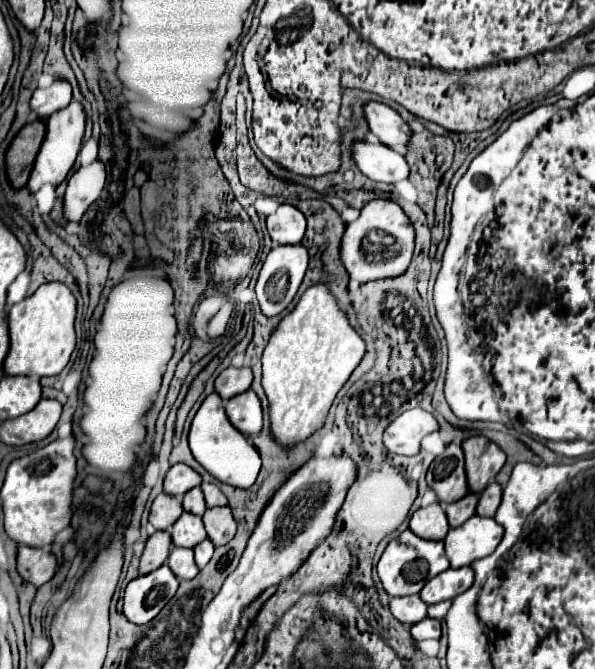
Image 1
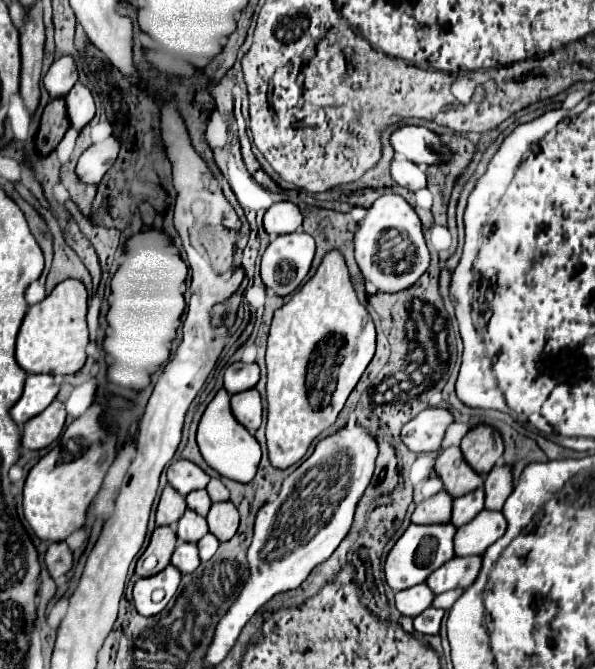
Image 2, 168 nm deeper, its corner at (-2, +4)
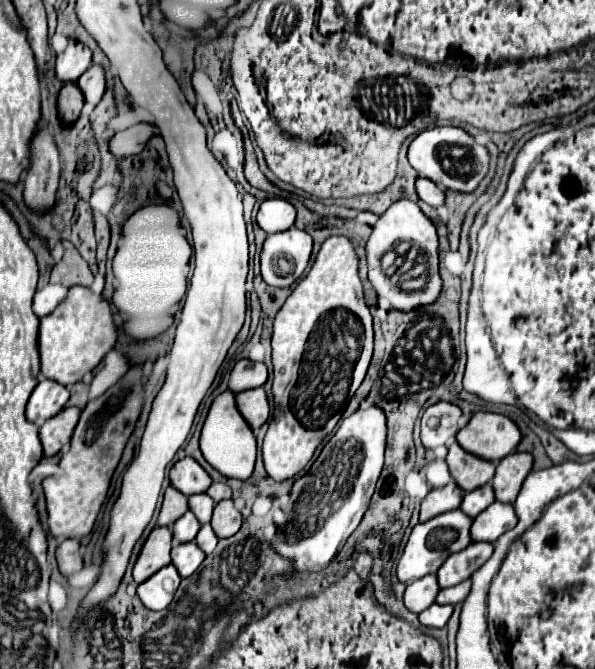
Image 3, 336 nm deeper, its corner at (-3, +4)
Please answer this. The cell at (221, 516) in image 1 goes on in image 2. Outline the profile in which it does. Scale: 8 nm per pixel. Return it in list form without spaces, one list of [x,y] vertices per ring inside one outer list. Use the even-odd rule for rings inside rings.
[[[213,503],[211,511],[207,515],[207,525],[209,531],[219,539],[219,541],[229,541],[239,527],[239,513],[233,503]]]

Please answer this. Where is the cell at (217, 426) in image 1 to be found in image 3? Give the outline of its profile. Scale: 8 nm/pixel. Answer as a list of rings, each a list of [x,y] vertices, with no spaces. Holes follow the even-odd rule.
[[[224,391],[214,399],[208,411],[208,417],[204,421],[204,427],[202,427],[200,449],[202,449],[204,459],[224,477],[248,479],[252,475],[252,469],[256,463],[256,437],[252,429],[248,427],[248,423],[244,421],[244,417],[240,415],[240,411],[236,409],[232,391]]]

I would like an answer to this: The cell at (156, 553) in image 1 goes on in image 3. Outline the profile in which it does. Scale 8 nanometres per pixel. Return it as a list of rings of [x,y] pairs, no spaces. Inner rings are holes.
[[[156,527],[135,562],[132,576],[136,583],[142,583],[152,577],[162,567],[170,565],[170,549],[172,549],[172,531],[168,527]]]

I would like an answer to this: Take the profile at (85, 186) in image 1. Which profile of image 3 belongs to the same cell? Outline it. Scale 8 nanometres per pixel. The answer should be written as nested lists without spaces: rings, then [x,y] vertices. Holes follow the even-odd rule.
[[[148,123],[128,127],[128,129],[112,135],[112,139],[108,141],[108,149],[114,157],[136,155],[144,149],[144,145],[152,133],[156,133],[156,129],[154,129],[154,125],[148,125]]]

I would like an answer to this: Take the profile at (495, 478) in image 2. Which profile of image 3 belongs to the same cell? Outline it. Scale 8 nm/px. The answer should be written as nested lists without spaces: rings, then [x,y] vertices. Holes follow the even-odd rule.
[[[510,453],[496,465],[496,475],[492,479],[496,501],[514,503],[516,495],[522,487],[524,477],[532,469],[530,453]]]

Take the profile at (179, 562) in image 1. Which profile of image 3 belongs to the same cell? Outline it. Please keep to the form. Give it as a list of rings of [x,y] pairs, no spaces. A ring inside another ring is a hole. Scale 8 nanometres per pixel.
[[[194,541],[192,543],[176,543],[172,547],[172,565],[178,569],[180,577],[192,575],[200,567],[204,557],[206,555],[200,551],[200,547]]]

